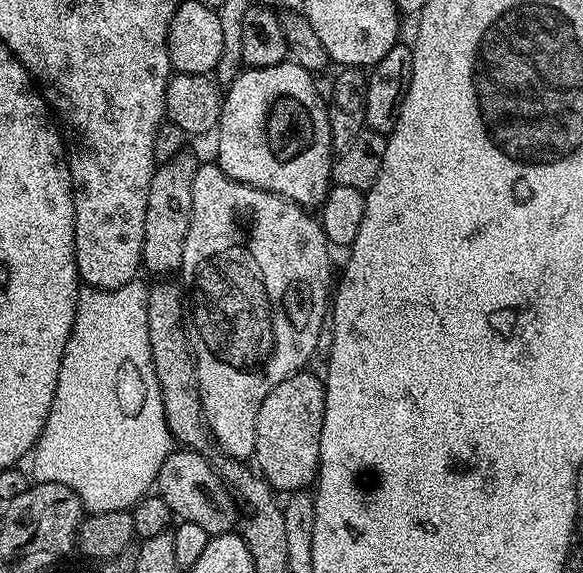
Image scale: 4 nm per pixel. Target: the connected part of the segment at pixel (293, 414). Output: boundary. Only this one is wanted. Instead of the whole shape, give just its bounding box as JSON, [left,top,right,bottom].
[253,370,325,494]

